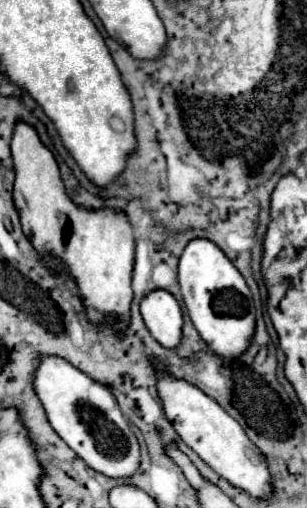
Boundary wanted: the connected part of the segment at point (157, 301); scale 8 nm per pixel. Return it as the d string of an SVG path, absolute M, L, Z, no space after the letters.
M163 289L149 293L141 301L141 315L151 335L165 347L173 349L181 343L183 313L177 299Z

